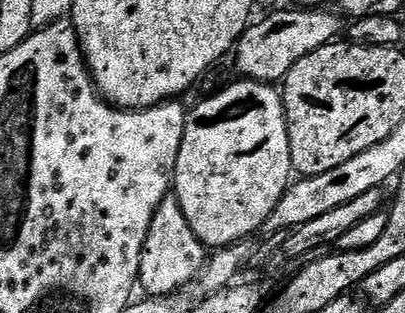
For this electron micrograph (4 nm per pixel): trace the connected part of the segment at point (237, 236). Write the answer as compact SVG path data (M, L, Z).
M240 81L233 83L230 87L225 87L222 91L214 93L210 99L205 99L197 108L190 110L187 115L183 141L179 145L179 157L173 170L173 187L175 188L176 202L180 204L180 214L183 215L190 225L198 242L206 248L220 249L223 247L232 247L234 243L248 240L255 231L261 231L265 223L271 217L275 205L279 205L281 198L285 196L286 191L291 186L291 172L293 171L293 162L289 156L289 126L285 123L285 109L282 96L279 94L276 86L266 85L261 81Z

